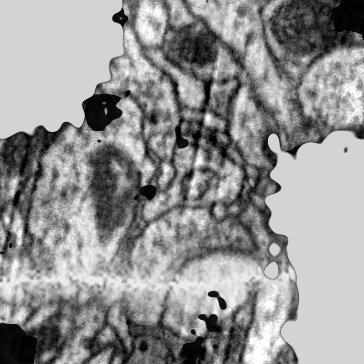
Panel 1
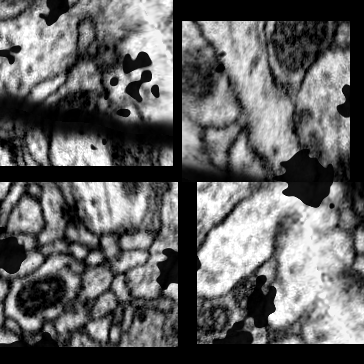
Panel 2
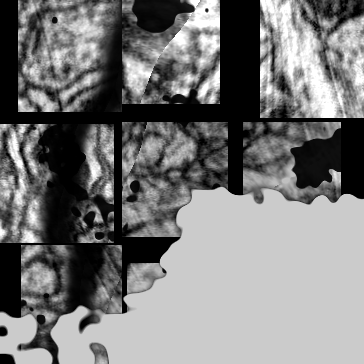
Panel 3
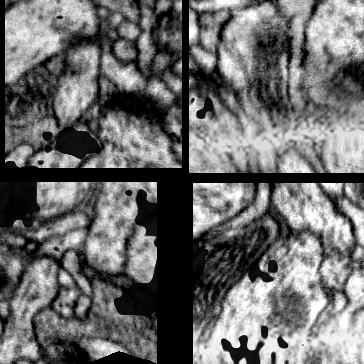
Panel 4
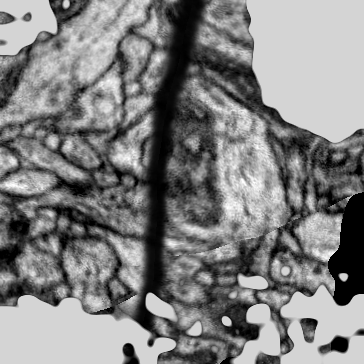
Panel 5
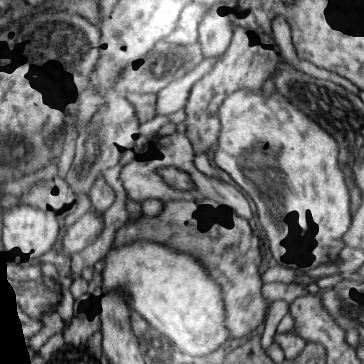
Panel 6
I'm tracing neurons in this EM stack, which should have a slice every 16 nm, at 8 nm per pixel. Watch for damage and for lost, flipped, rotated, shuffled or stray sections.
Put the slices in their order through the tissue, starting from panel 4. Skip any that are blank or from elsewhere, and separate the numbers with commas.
4, 6, 1, 2, 3, 5

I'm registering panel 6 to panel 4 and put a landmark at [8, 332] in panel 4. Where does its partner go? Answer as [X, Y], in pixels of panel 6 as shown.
[351, 359]

